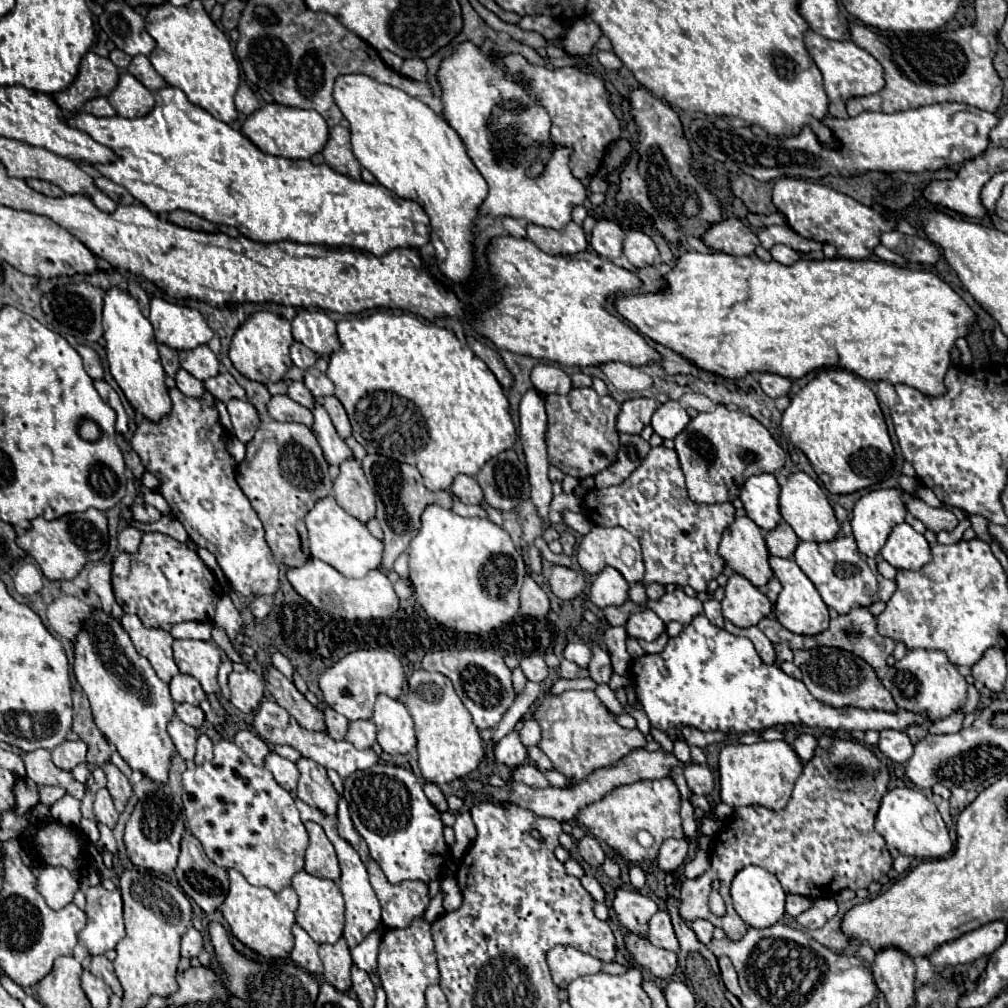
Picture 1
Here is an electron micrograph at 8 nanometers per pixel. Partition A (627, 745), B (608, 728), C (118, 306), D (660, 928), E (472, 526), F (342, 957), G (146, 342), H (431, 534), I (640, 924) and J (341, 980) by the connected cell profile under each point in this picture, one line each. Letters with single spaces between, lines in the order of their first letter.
A B
C G
D
E H
F J
I

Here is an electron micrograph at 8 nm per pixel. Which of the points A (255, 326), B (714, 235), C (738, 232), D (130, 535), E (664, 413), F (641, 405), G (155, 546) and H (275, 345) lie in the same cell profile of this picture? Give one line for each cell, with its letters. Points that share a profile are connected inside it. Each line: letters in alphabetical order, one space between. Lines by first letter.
A H
B C
D
E
F
G

